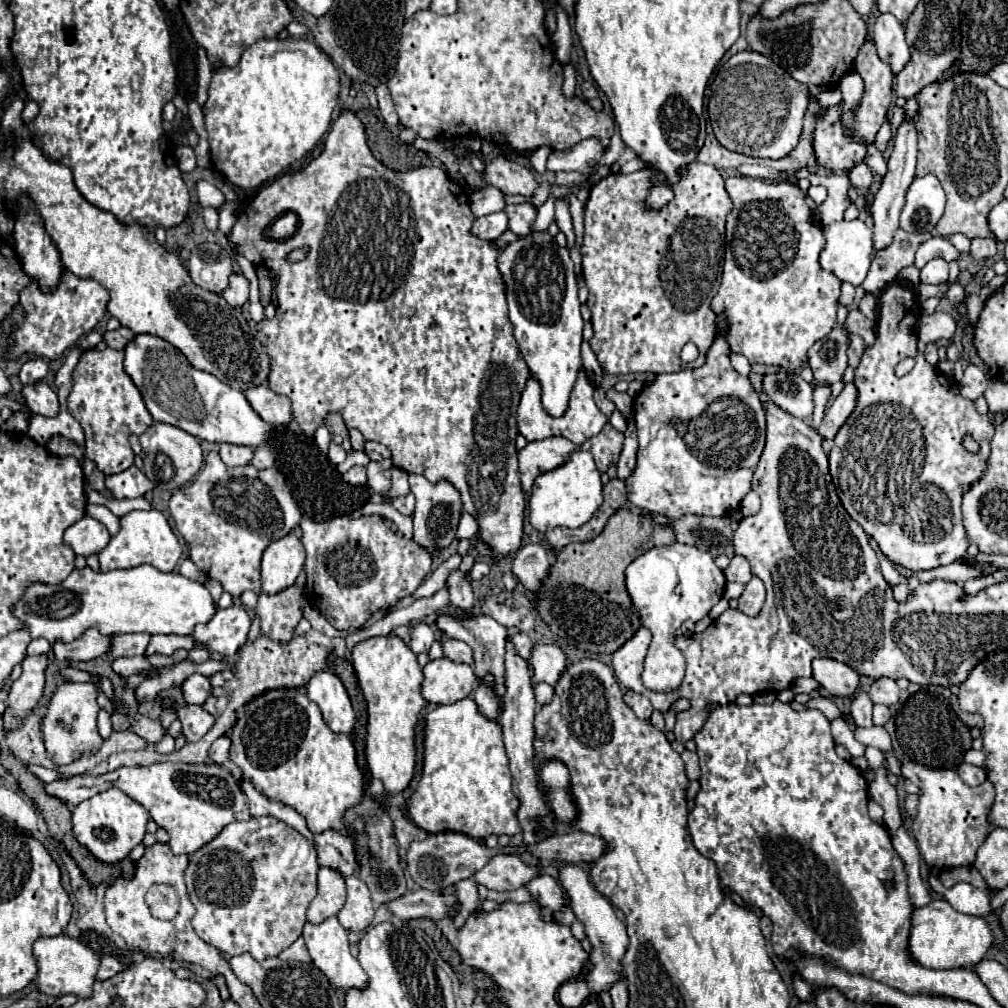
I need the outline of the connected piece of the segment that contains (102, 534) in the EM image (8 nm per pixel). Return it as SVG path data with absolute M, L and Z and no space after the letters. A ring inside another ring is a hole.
M84 515L64 531L64 541L72 545L76 555L88 557L92 553L100 553L100 549L108 545L110 535L100 521L96 521L90 515Z

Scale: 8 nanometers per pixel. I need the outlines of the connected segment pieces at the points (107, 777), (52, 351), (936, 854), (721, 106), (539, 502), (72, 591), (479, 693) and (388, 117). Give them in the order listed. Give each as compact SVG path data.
M166 761L148 767L118 767L104 775L74 775L70 779L56 779L44 785L48 795L58 797L64 805L72 807L110 787L116 787L138 801L152 815L158 827L168 831L168 843L174 855L190 855L210 843L228 823L250 819L246 797L238 781L230 771L216 763L184 765Z
M70 271L64 273L56 293L42 293L40 287L32 281L20 293L20 305L26 311L24 325L14 331L14 345L10 353L20 357L22 353L46 357L46 359L60 359L66 349L70 349L82 335L90 333L96 323L104 317L108 303L108 291L92 279L80 279Z
M912 759L902 761L902 775L922 787L918 817L912 823L912 835L926 863L940 865L944 869L972 865L978 847L988 835L988 809L994 801L992 783L984 781L978 787L970 787L954 769L930 769Z
M756 51L732 55L716 73L708 99L708 117L722 147L748 157L786 157L800 139L802 117L808 107L808 89L784 69Z
M574 451L568 455L566 463L552 471L544 471L536 477L530 499L528 499L528 521L530 523L556 523L560 527L576 529L584 525L600 507L602 483L600 471L588 451Z
M138 565L132 569L118 569L118 571L108 571L108 573L92 571L90 567L74 569L58 585L30 583L24 589L24 595L12 607L12 615L28 627L32 639L44 637L50 643L74 641L90 627L96 627L104 635L140 633L140 631L148 631L150 635L156 635L156 633L190 635L196 623L208 623L214 613L216 613L216 607L204 585L182 577L180 573L162 573L152 565Z
M480 685L474 693L474 701L478 703L480 711L490 717L490 719L496 719L498 713L496 713L496 705L492 705L492 689L486 687L486 685Z
M378 85L376 87L376 95L378 95L378 105L380 105L380 115L388 125L398 125L398 115L396 109L392 105L390 99L386 99L386 85Z

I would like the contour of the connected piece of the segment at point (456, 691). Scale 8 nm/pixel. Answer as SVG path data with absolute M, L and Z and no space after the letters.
M446 657L424 665L422 695L428 703L450 705L470 695L476 675L470 665L456 665Z

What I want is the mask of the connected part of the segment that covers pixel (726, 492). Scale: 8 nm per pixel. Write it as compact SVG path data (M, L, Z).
M718 335L716 341L712 343L712 347L708 349L708 357L706 363L698 369L680 369L676 373L662 373L656 375L656 379L652 383L648 383L634 399L634 421L636 421L636 431L638 431L638 457L636 457L636 467L632 471L632 475L624 481L626 483L626 493L628 493L628 501L636 507L654 511L654 513L662 513L666 517L670 517L672 521L680 519L682 515L704 515L704 517L720 517L726 515L730 511L738 511L742 499L750 493L750 485L752 485L752 473L756 469L756 463L762 455L764 449L764 435L766 435L766 421L764 421L764 407L762 401L756 393L756 389L752 387L748 377L742 377L740 373L736 373L730 365L730 347L724 335Z

